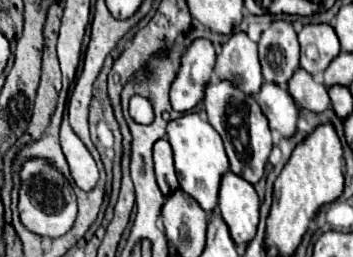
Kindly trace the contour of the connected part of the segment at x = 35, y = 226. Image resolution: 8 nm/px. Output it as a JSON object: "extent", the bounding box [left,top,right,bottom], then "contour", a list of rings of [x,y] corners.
{"extent":[19,159,77,237],"contour":[[[25,159],[19,171],[19,219],[21,223],[35,235],[41,237],[61,237],[65,235],[77,217],[77,201],[75,201],[75,193],[71,183],[63,177],[63,173],[49,163],[47,159]]]}

